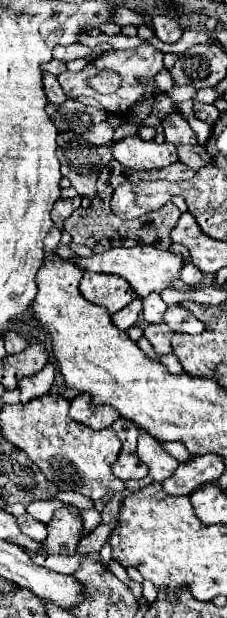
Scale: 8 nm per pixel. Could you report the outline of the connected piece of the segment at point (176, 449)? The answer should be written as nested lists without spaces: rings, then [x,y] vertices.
[[[171,441],[171,443],[159,443],[161,449],[165,449],[171,457],[175,457],[179,463],[189,461],[189,451],[179,443],[179,441]]]

